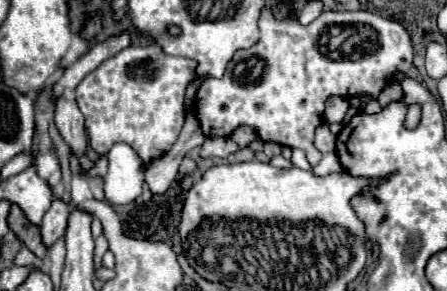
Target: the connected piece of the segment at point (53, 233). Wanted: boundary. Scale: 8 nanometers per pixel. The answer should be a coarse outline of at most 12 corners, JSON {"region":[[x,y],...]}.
{"region":[[53,200],[41,220],[45,246],[65,234],[71,204]]}

